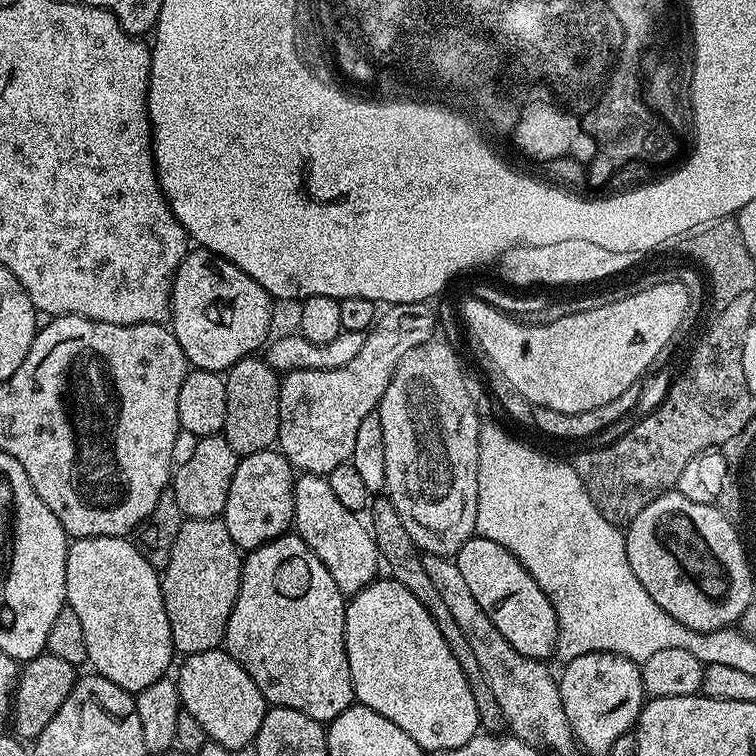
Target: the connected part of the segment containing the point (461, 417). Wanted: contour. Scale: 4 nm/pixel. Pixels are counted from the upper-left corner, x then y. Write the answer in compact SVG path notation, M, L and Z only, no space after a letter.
M439 338L411 348L400 359L378 405L382 422L382 442L386 442L386 489L392 509L402 518L406 534L427 555L453 557L469 534L476 532L476 498L478 496L478 442L480 421L468 393L468 380L456 352Z

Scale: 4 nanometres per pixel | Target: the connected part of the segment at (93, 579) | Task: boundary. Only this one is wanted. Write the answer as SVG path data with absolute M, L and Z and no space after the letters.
M86 536L76 538L68 545L66 558L67 607L78 614L82 634L86 637L87 663L93 664L95 675L110 678L114 686L133 694L146 690L154 682L169 675L174 649L170 634L170 618L166 618L164 595L160 589L161 577L157 569L142 558L131 539L123 536Z

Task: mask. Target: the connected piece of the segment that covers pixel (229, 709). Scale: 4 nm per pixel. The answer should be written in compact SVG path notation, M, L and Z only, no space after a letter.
M223 647L183 657L184 665L174 676L180 706L202 726L209 740L233 750L247 748L255 741L266 711L264 695L242 670L242 666Z

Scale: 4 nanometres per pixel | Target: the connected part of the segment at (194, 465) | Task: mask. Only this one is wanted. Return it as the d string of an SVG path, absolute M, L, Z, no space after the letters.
M223 435L202 436L195 441L192 453L184 465L175 469L170 490L178 498L180 513L189 520L215 520L226 506L226 494L230 494L230 482L238 463L236 451L224 440Z

